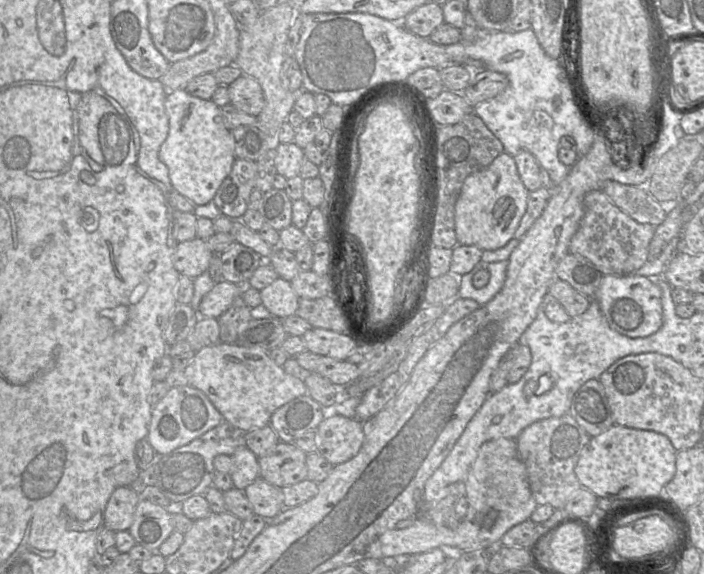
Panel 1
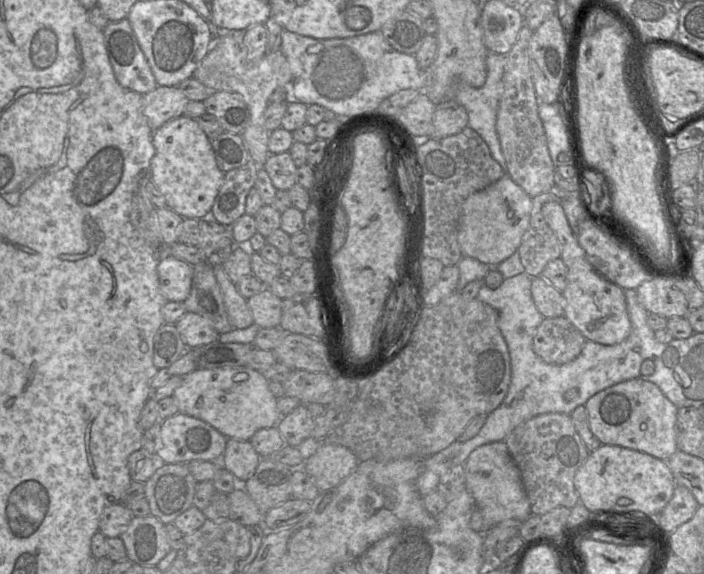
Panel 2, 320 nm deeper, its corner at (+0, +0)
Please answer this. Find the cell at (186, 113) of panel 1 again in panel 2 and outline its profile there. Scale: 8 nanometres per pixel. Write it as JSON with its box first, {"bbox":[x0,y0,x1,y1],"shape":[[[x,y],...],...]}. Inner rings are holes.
{"bbox":[151,115,225,219],"shape":[[[185,115],[169,120],[154,131],[153,145],[151,181],[165,197],[166,207],[183,219],[209,217],[225,173],[217,166],[211,140],[197,121]]]}

